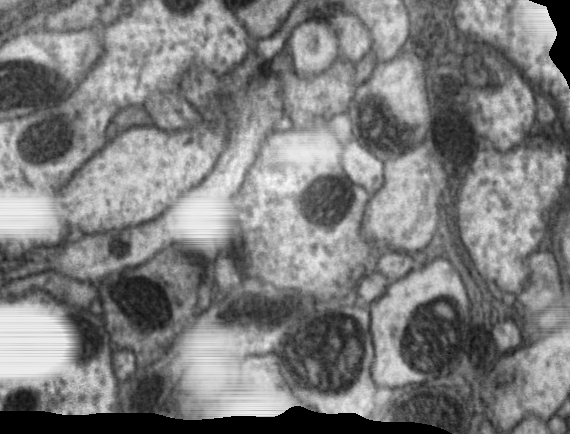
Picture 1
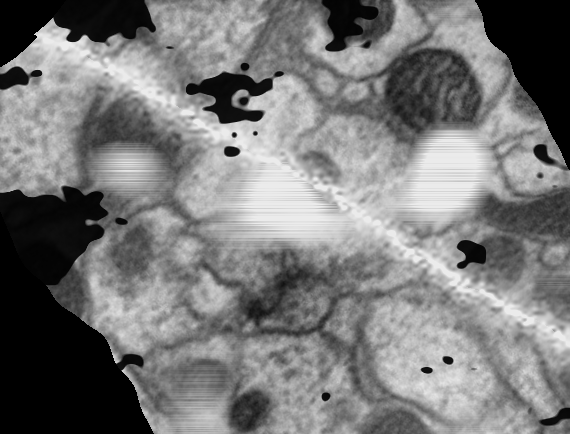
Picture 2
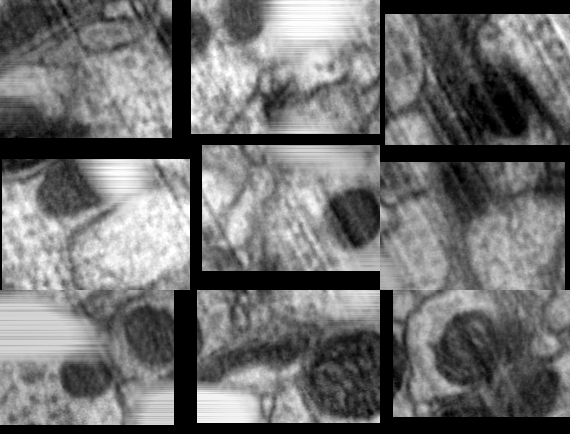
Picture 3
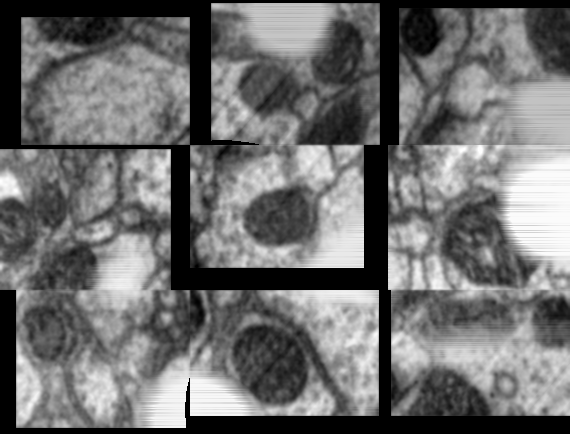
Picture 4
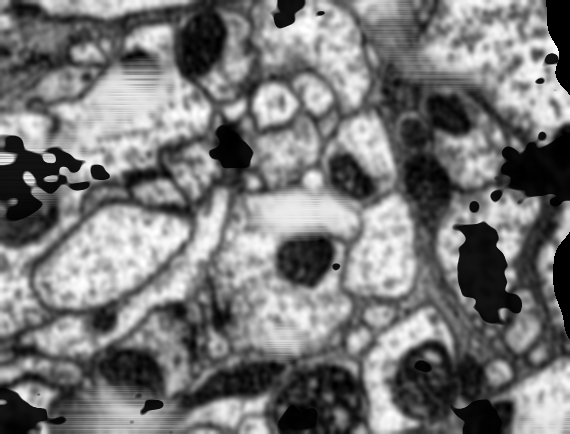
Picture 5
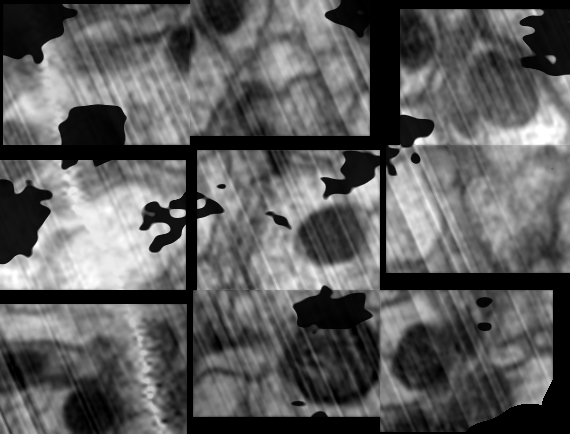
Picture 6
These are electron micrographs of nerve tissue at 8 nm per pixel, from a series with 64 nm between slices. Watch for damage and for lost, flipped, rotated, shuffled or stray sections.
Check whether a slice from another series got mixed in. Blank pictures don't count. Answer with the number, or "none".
none

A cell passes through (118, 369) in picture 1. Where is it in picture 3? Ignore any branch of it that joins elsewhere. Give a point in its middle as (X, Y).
(131, 394)

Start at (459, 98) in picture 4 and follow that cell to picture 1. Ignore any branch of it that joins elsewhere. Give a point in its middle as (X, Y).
(314, 46)

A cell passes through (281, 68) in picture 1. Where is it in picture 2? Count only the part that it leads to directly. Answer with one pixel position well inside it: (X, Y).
(252, 257)

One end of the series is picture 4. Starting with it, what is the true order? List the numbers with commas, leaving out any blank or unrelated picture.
4, 6, 2, 3, 5, 1

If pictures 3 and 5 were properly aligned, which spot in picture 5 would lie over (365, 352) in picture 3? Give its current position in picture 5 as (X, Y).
(327, 386)

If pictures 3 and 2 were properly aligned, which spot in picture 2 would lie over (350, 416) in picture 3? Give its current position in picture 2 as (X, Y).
(467, 73)

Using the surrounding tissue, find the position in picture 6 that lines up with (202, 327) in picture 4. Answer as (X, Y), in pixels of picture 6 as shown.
(432, 54)

